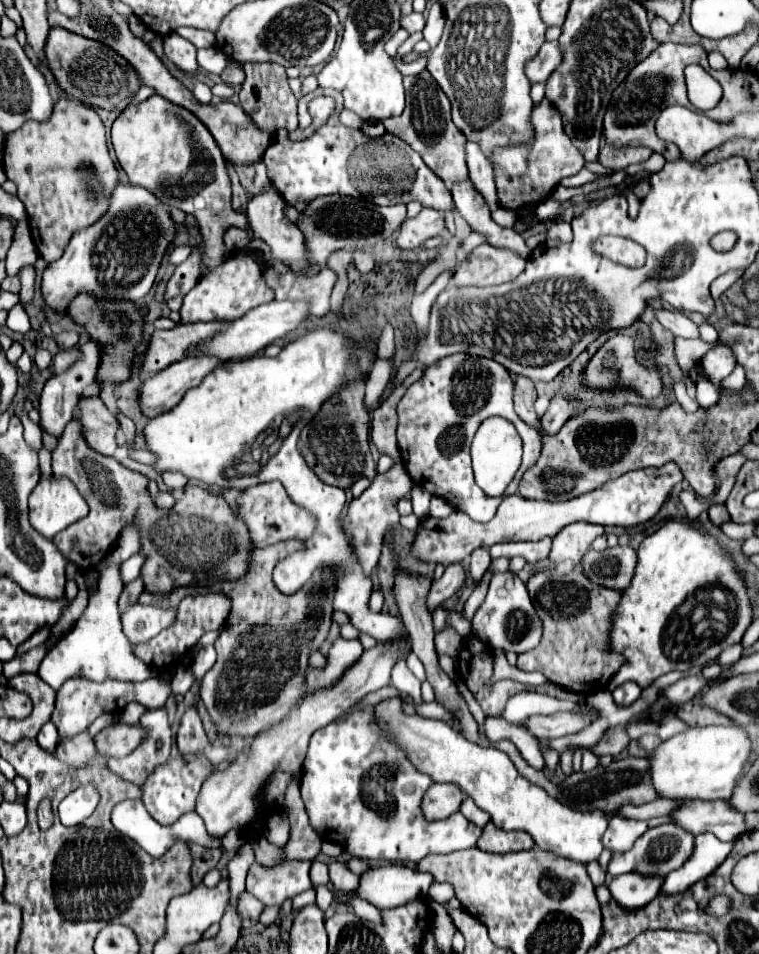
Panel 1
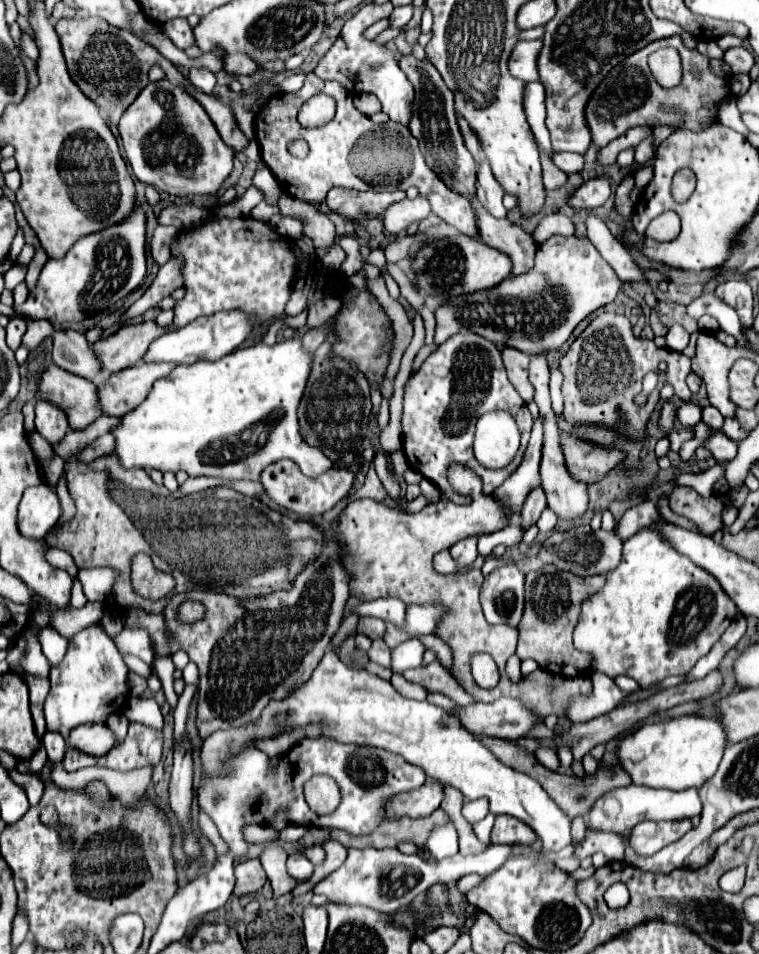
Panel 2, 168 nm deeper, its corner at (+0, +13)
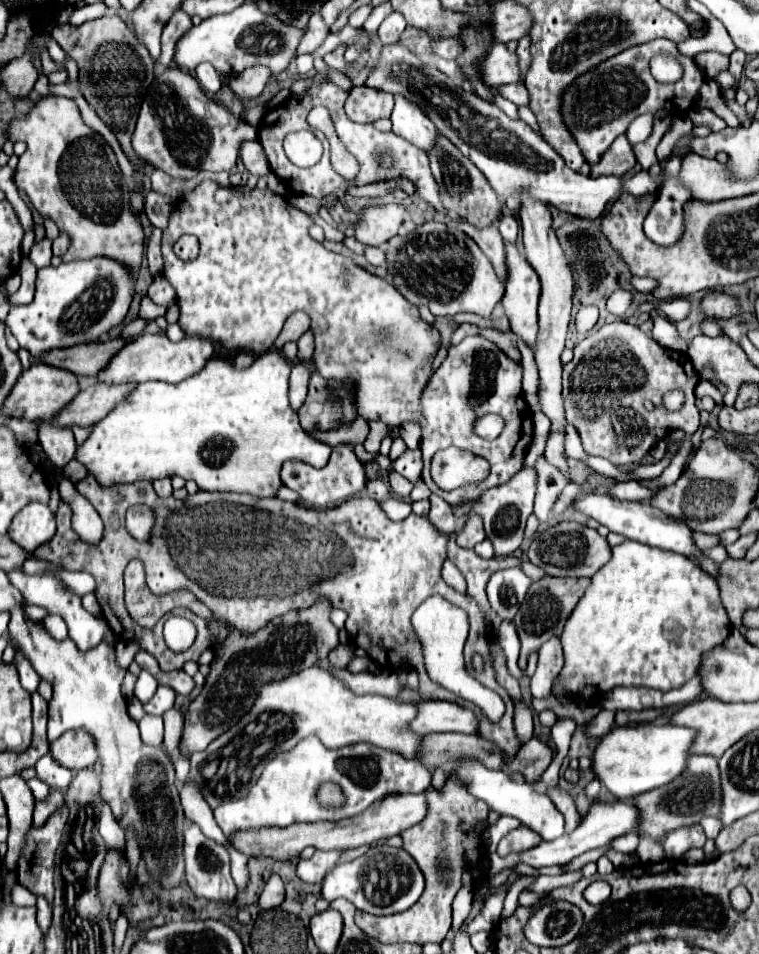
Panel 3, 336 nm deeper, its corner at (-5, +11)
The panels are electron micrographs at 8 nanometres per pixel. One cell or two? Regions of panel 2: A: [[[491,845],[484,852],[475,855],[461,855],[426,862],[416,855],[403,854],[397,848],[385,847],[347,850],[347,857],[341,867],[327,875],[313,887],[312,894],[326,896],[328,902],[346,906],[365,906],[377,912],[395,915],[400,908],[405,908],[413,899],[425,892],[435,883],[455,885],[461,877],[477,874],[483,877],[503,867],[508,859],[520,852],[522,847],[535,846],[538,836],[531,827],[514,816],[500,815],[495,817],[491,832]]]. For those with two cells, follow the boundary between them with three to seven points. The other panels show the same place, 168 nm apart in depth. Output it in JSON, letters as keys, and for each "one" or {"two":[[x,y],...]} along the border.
{"A":{"two":[[491,844],[516,843],[522,846]]}}

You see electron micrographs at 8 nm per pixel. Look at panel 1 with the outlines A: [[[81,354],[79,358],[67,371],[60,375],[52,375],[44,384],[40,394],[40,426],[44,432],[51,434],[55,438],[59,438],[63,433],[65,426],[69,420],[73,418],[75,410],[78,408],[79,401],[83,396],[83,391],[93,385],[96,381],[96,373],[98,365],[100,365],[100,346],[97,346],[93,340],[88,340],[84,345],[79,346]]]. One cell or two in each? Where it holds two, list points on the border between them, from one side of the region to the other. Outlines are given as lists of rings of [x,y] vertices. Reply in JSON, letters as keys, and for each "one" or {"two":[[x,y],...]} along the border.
{"A":"one"}

